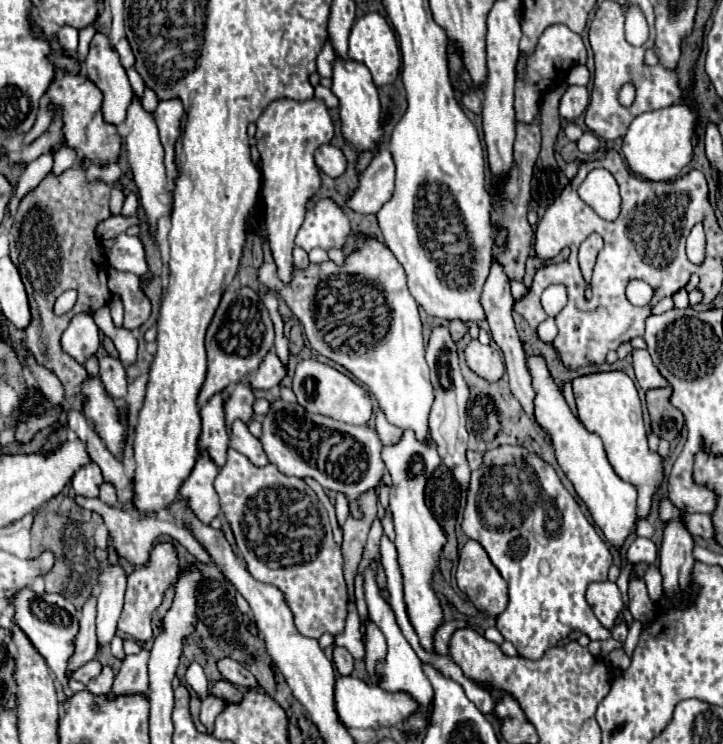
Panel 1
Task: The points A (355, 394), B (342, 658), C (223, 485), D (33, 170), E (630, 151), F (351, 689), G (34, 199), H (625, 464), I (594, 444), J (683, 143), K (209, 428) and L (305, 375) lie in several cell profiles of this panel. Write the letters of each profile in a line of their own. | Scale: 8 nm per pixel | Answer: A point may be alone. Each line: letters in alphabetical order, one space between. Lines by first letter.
A L
B
C
D
E J
F
G
H
I
K

